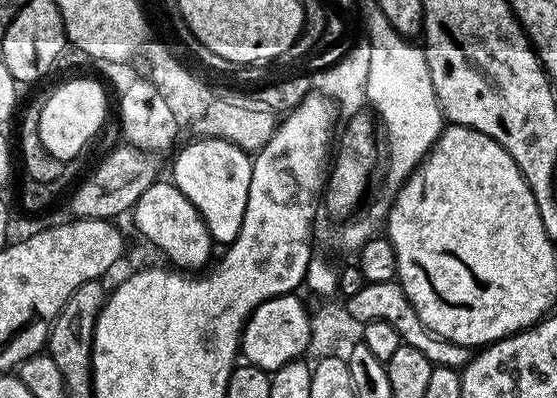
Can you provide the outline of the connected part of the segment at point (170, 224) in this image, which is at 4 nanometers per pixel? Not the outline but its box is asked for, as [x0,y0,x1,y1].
[133,180,215,270]

